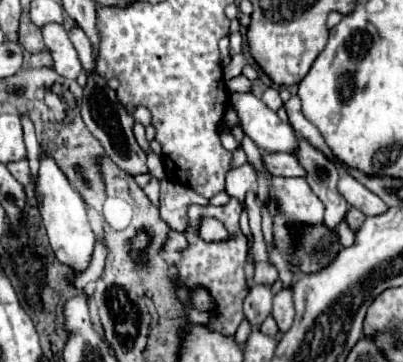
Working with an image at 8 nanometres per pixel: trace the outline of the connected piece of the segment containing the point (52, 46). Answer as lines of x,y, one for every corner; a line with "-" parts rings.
49,23
43,29
43,39
47,45
47,51
51,53
53,59
53,69
67,79
77,79
77,75
81,73
83,65
79,61
79,55
73,47
73,43
67,37
67,31
63,29
63,25
57,23

